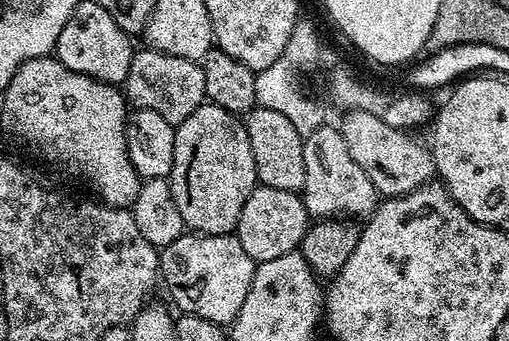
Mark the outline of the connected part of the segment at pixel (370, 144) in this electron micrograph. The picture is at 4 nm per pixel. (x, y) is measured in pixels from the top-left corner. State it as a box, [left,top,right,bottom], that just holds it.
[339,110,435,198]

